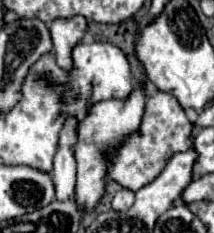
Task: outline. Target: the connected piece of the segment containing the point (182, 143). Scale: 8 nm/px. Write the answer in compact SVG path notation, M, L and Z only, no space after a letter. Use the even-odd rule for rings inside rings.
M156 92L146 100L146 112L142 116L140 128L130 136L126 144L122 144L110 162L108 176L116 180L120 186L128 190L140 190L142 186L150 184L166 166L172 154L186 152L192 148L192 124L184 116L182 106L172 94Z

